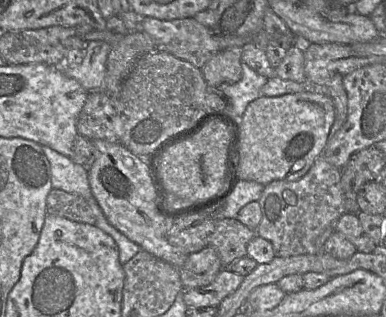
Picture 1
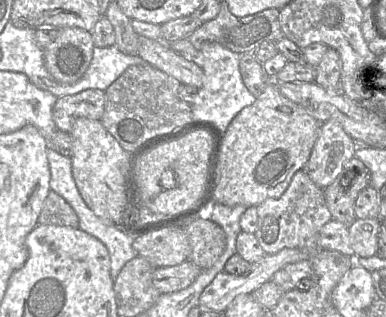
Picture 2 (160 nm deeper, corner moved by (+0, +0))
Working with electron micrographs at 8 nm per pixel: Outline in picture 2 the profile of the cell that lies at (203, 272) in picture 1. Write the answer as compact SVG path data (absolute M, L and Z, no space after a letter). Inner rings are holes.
M187 260L179 265L155 268L153 285L161 294L173 293L189 287L202 272L202 269Z

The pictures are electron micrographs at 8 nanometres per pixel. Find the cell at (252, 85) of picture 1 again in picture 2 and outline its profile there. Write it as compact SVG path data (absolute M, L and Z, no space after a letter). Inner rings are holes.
M206 42L200 46L200 66L204 72L204 84L199 88L192 104L193 120L211 125L218 134L225 132L234 117L246 106L252 105L257 97L243 83L240 73L240 54L217 42Z

